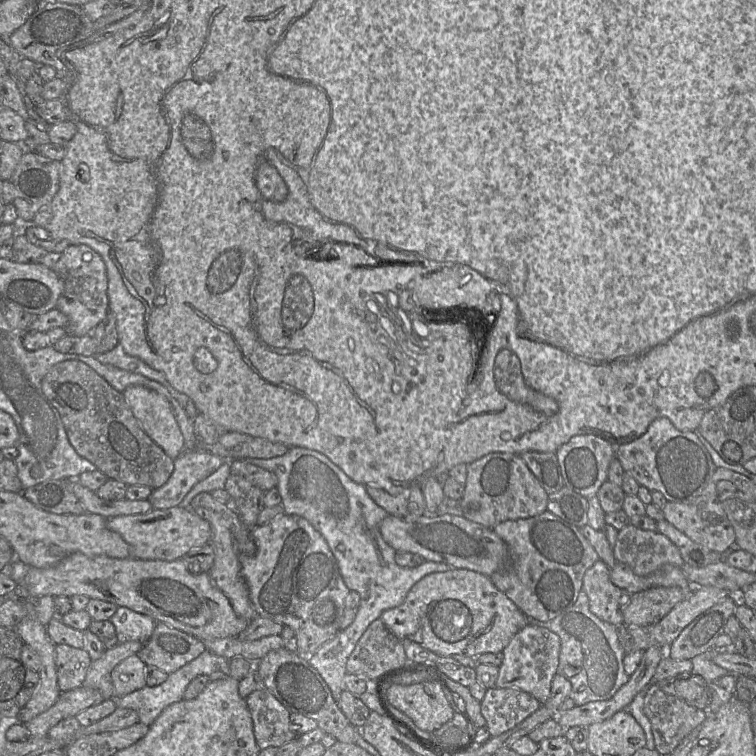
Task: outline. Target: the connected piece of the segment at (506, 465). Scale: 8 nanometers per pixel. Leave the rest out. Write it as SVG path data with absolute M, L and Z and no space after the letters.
M493 452L467 465L467 479L460 504L466 519L493 529L507 520L542 514L547 510L548 494L520 455Z

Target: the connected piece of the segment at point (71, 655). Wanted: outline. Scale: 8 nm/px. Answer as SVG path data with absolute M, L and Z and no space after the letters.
M65 644L55 646L57 684L61 692L82 686L92 659L81 648Z

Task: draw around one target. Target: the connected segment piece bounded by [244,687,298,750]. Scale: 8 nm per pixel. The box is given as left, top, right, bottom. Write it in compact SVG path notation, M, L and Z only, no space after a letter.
M260 687L244 698L251 713L259 749L280 747L298 734L292 729L290 712L266 688Z

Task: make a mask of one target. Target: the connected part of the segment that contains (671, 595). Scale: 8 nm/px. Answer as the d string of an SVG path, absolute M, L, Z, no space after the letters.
M656 587L631 595L623 609L625 626L648 626L666 616L676 604L681 602L691 588Z

